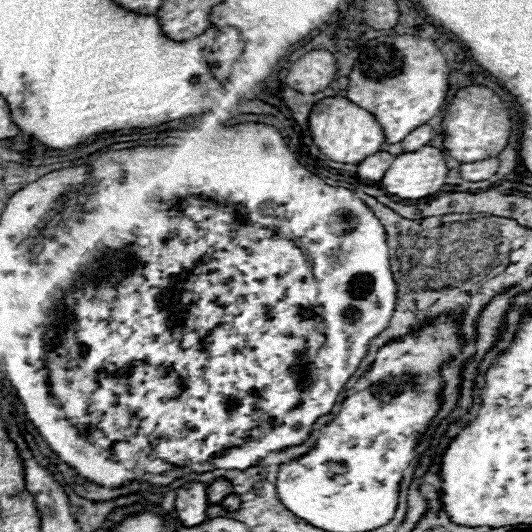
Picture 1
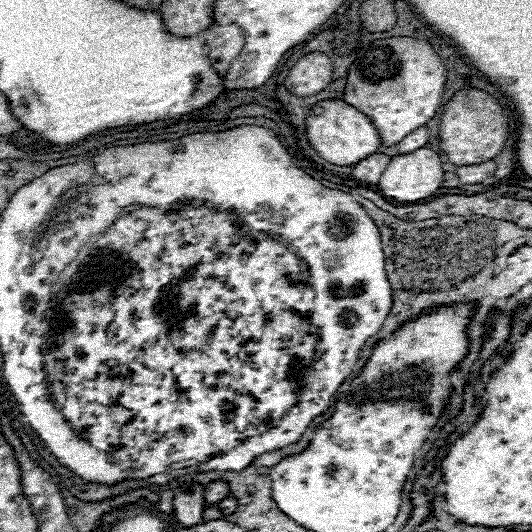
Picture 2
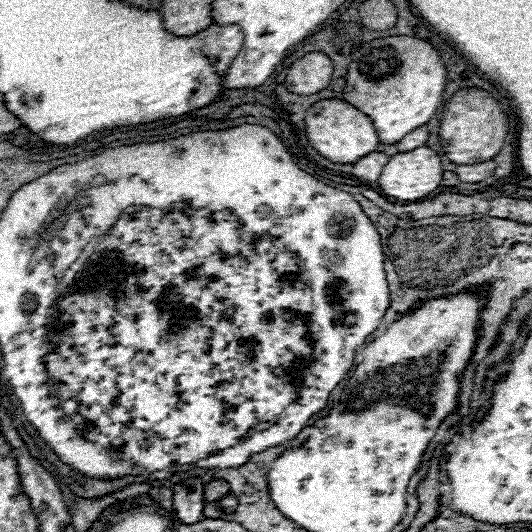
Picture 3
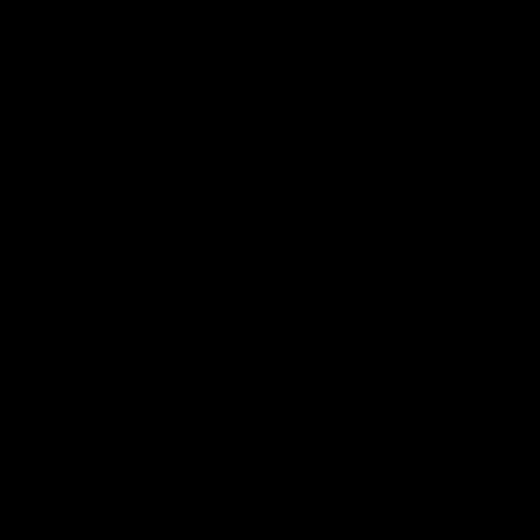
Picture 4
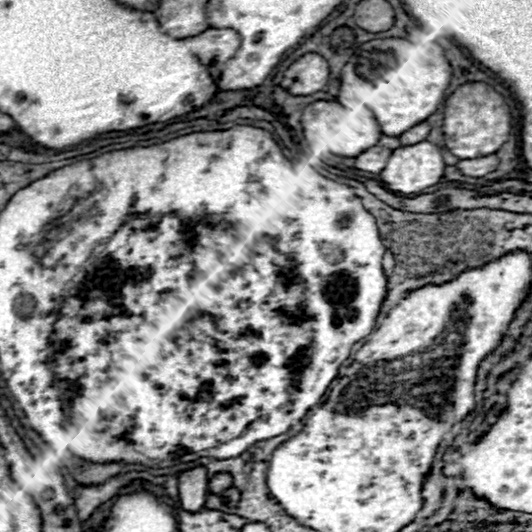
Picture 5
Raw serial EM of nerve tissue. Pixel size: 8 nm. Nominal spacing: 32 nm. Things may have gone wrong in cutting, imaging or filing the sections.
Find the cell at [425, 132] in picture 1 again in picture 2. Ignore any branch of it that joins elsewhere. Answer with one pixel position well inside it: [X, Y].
[419, 139]

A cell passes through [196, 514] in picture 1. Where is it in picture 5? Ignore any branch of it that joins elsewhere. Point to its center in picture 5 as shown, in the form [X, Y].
[193, 483]

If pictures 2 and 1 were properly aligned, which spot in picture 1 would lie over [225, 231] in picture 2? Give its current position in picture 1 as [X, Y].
[228, 227]

